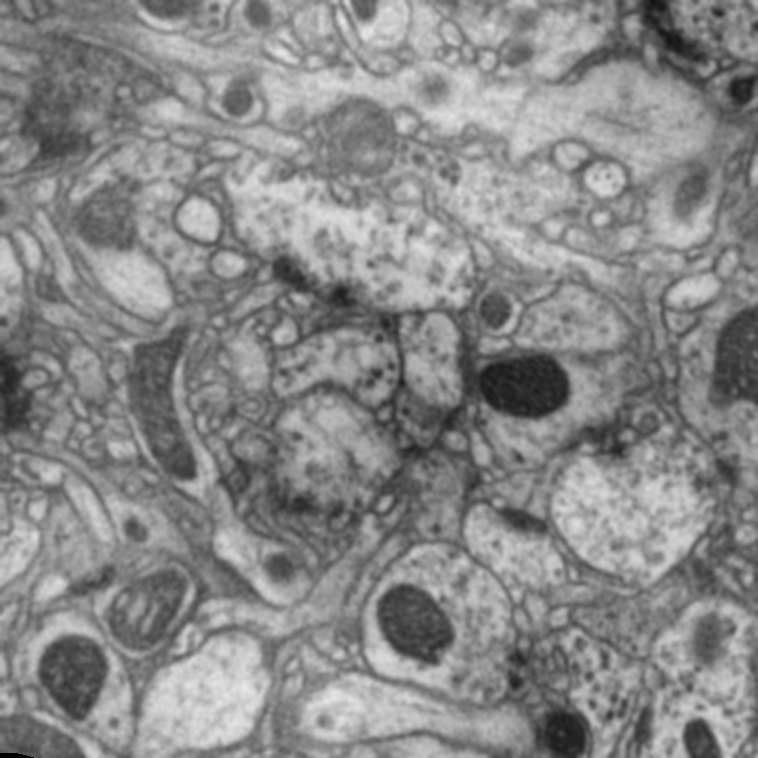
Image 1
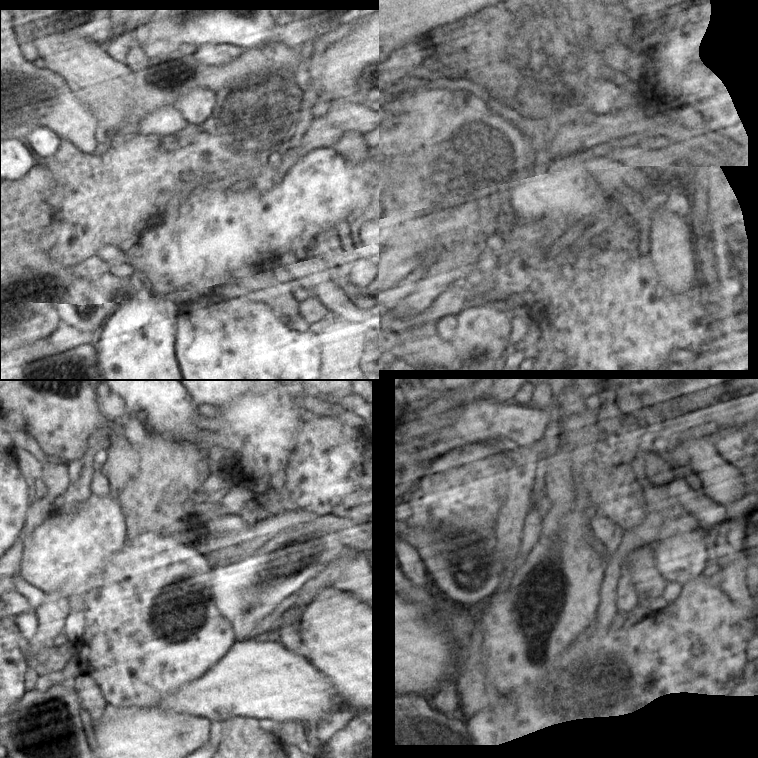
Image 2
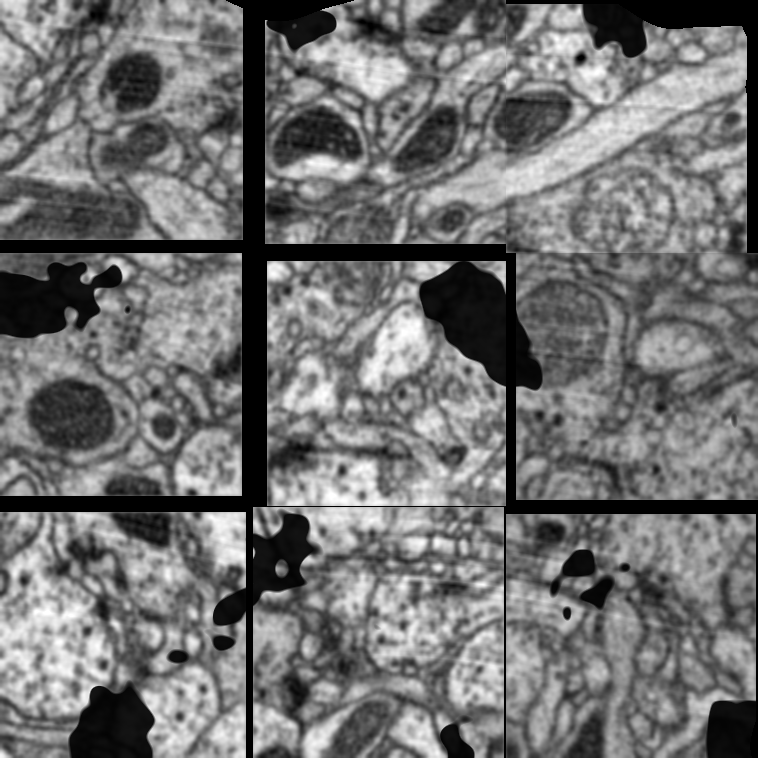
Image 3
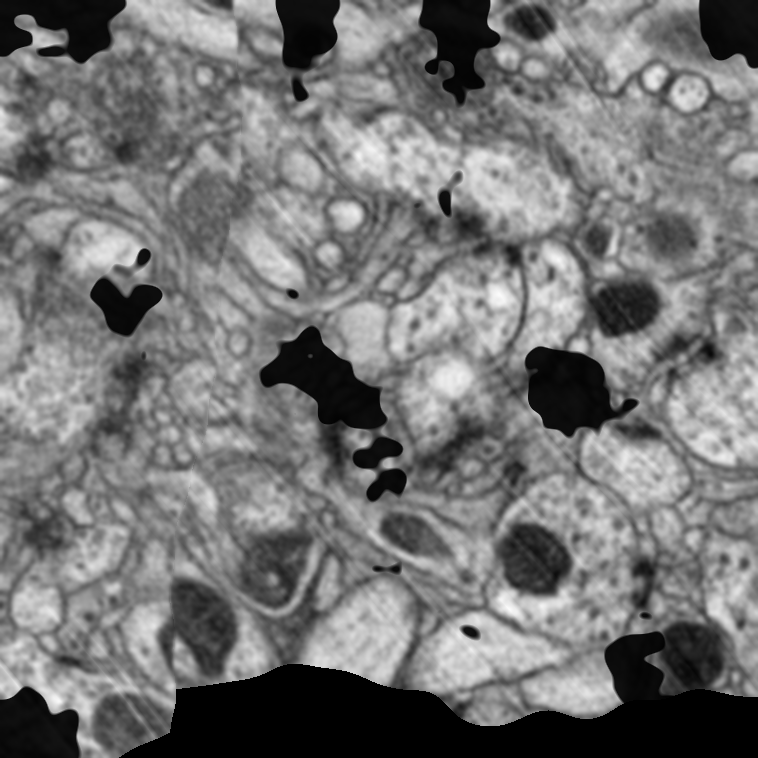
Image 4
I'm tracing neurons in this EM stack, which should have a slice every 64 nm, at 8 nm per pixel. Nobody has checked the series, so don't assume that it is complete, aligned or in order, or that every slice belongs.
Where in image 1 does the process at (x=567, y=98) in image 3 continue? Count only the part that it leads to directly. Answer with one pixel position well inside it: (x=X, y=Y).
(x=168, y=5)

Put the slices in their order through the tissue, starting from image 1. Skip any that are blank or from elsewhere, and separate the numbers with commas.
1, 4, 2, 3

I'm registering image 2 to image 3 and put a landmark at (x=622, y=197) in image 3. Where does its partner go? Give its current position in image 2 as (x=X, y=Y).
(x=542, y=24)

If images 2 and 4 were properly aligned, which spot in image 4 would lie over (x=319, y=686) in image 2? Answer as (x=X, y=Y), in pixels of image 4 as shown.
(x=410, y=670)

